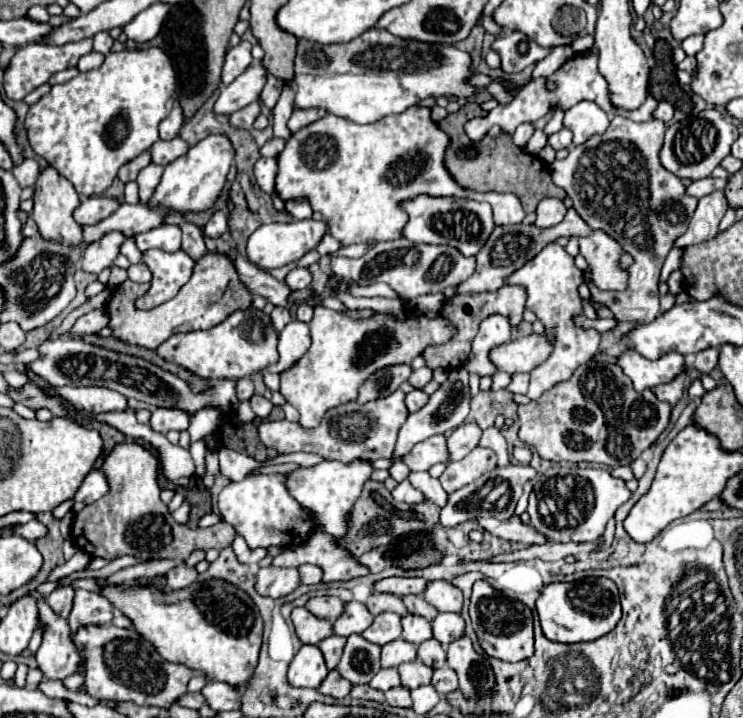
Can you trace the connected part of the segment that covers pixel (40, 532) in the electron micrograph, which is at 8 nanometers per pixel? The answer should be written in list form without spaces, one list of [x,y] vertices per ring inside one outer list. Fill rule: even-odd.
[[[32,520],[32,522],[28,522],[28,524],[22,524],[22,526],[18,528],[18,534],[22,534],[22,536],[24,536],[26,540],[30,540],[30,542],[36,542],[36,540],[48,536],[48,528],[46,528],[42,522]]]

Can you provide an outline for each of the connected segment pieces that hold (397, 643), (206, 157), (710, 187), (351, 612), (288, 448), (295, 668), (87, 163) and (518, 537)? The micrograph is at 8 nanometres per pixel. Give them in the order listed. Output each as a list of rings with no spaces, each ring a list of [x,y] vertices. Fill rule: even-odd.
[[[398,638],[382,646],[382,668],[390,668],[390,666],[396,668],[402,662],[410,662],[410,660],[416,660],[416,646],[410,646],[410,642]]]
[[[210,134],[210,136],[202,138],[198,144],[190,146],[184,156],[176,158],[174,162],[170,162],[164,168],[162,180],[160,180],[152,200],[156,200],[164,208],[170,208],[180,214],[206,210],[214,204],[216,196],[220,194],[232,160],[234,160],[232,140],[226,138],[224,134]]]
[[[702,178],[702,180],[696,180],[688,186],[688,194],[694,196],[694,198],[702,198],[714,190],[724,190],[726,186],[726,180],[724,178]]]
[[[350,600],[344,606],[342,618],[334,620],[334,634],[338,634],[338,636],[362,634],[372,624],[372,620],[374,620],[374,616],[370,614],[370,610],[366,610],[366,606],[362,602]]]
[[[396,390],[386,398],[378,398],[374,402],[358,404],[358,402],[346,402],[326,412],[320,426],[306,430],[300,424],[288,422],[288,420],[264,420],[258,426],[258,438],[264,446],[278,450],[280,454],[290,452],[316,452],[324,456],[326,460],[368,460],[374,462],[378,458],[390,458],[396,446],[396,436],[402,426],[402,422],[408,416],[408,408],[404,404],[404,392]]]
[[[304,644],[288,668],[288,682],[300,688],[318,688],[326,678],[328,668],[322,652],[314,644]]]
[[[160,48],[110,52],[104,64],[52,86],[26,114],[32,150],[68,178],[80,196],[102,194],[122,164],[158,140],[158,124],[176,102],[176,72]]]
[[[512,516],[508,520],[496,520],[496,518],[480,518],[478,524],[492,532],[494,536],[500,536],[504,540],[510,542],[524,542],[524,544],[546,544],[546,538],[542,538],[542,534],[538,534],[538,530],[534,530],[534,526],[524,524],[520,520],[520,516]]]

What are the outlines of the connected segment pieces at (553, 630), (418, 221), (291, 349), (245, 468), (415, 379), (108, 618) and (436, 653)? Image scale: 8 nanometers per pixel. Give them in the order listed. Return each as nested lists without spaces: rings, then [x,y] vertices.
[[[584,578],[574,582],[552,582],[542,588],[536,602],[542,632],[554,642],[588,642],[608,634],[620,620],[618,588],[610,578]]]
[[[418,194],[402,200],[400,208],[408,214],[408,222],[402,230],[404,238],[424,244],[448,244],[458,248],[464,256],[476,256],[494,230],[492,208],[486,202],[468,198],[430,198],[428,194]]]
[[[296,318],[288,322],[284,330],[279,333],[278,352],[279,361],[266,368],[265,372],[281,373],[292,367],[298,358],[308,351],[311,345],[309,326],[306,322],[298,322]]]
[[[230,448],[218,450],[218,456],[220,456],[220,472],[232,482],[240,482],[252,468],[260,466],[260,462]]]
[[[424,366],[424,368],[418,368],[418,370],[412,370],[412,376],[410,376],[410,384],[414,386],[414,388],[422,388],[424,384],[428,384],[432,380],[432,370],[428,368],[428,366]]]
[[[76,590],[74,608],[70,612],[70,628],[76,630],[84,624],[110,624],[112,622],[112,604],[96,592]]]
[[[436,638],[418,644],[418,660],[430,668],[442,668],[446,664],[446,652]]]

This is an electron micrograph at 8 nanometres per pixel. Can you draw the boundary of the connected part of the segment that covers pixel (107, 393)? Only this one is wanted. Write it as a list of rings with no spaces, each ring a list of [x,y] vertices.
[[[64,386],[64,388],[56,388],[56,392],[62,398],[66,398],[68,402],[72,402],[74,406],[78,406],[86,412],[92,412],[92,414],[120,412],[128,406],[126,398],[122,394],[118,394],[114,390],[108,390],[108,388],[98,388],[98,386],[92,386],[92,388]]]

